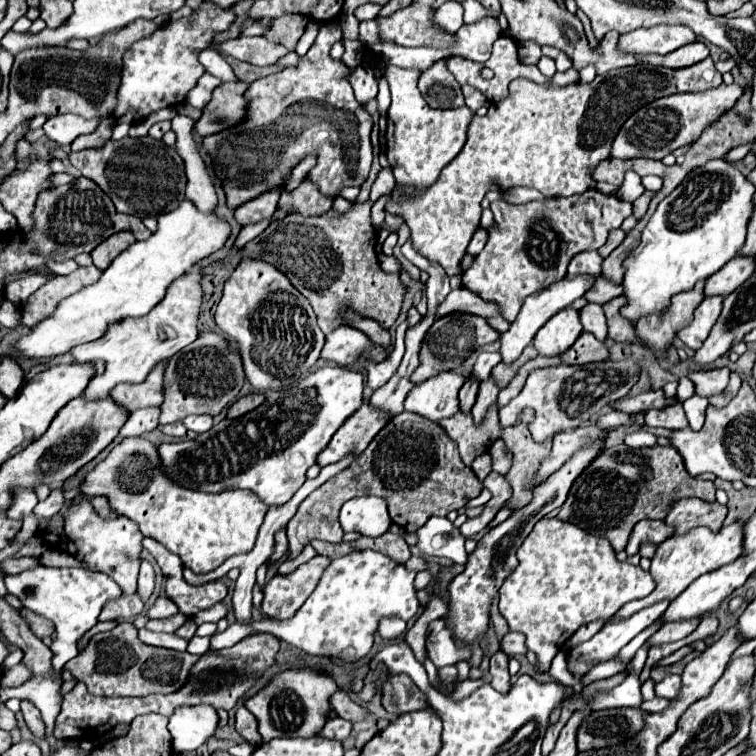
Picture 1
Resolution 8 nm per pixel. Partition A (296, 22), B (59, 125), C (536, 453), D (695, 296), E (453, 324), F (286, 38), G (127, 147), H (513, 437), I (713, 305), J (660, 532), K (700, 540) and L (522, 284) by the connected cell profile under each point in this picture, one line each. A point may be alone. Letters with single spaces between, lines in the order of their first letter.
A F
B
C H
D
E
G
I
J
K
L

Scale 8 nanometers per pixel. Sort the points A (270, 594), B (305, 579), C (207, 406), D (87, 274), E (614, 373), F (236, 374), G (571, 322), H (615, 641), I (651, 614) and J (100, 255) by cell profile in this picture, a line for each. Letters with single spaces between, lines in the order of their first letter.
A B
C F
D
E
G
H I
J

